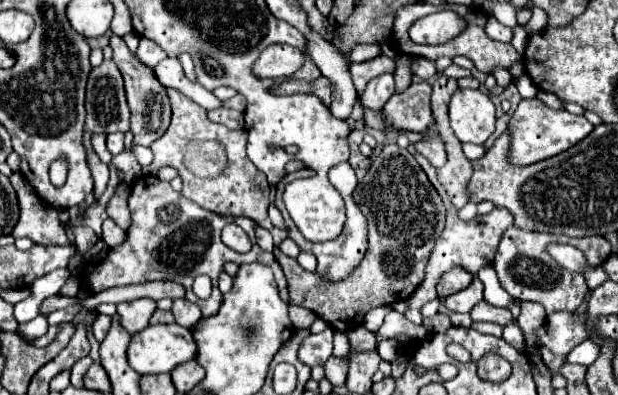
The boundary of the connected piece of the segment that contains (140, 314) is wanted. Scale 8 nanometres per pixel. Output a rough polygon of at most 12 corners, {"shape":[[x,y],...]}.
{"shape":[[155,301],[117,305],[121,325],[133,335],[149,325]]}

